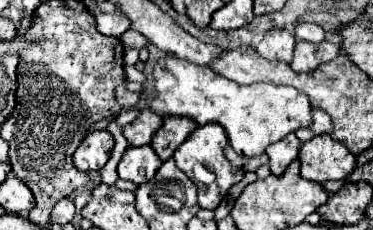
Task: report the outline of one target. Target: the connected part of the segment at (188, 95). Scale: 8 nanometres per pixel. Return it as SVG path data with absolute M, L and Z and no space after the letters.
M175 55L157 61L153 79L155 99L149 103L151 111L163 117L189 117L197 125L215 121L225 127L235 153L245 157L261 155L267 145L277 143L299 127L311 125L311 103L307 95L293 87L275 87L269 83L253 83L243 87L221 77L211 67L199 67Z

